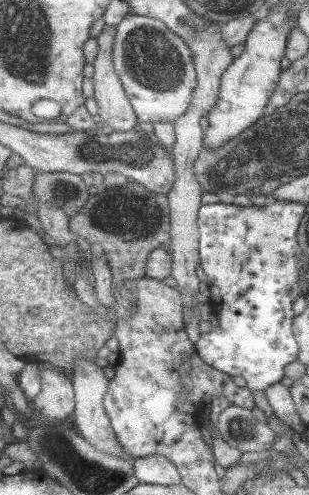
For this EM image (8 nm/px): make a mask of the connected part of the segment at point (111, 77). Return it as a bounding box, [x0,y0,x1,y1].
[94,26,142,132]

